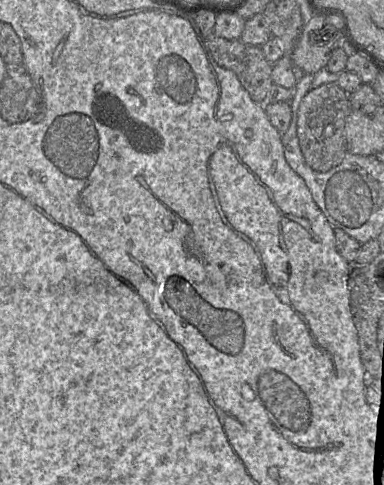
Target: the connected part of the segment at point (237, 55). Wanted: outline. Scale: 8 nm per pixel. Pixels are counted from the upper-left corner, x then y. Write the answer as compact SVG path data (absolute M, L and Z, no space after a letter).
M214 34L204 36L213 60L222 68L234 72L253 102L265 105L265 98L273 84L272 65L264 57L261 47L246 45L238 40L226 40Z

